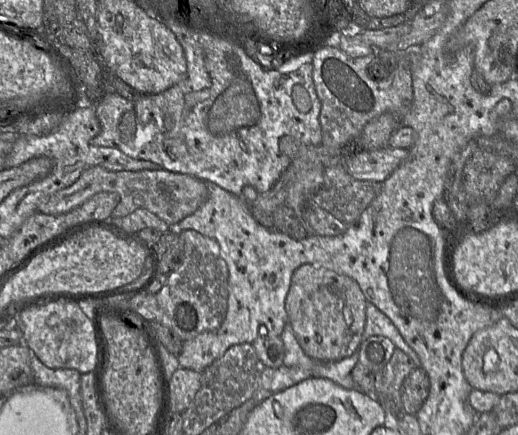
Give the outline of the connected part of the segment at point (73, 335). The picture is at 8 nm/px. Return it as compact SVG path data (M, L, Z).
M59 300L43 305L31 306L22 310L16 317L23 333L25 345L40 361L51 369L73 369L80 374L92 373L93 379L98 374L100 362L99 337L93 321L81 310L78 303Z

